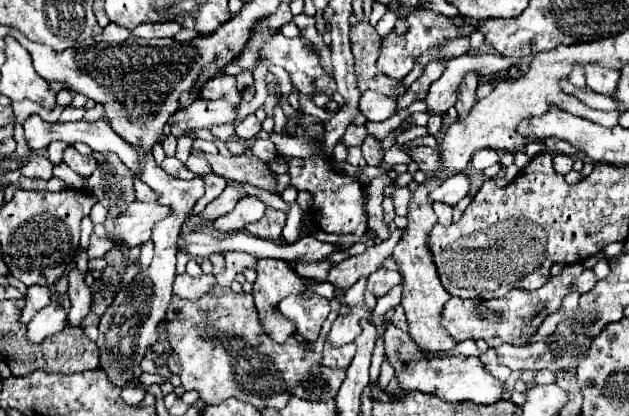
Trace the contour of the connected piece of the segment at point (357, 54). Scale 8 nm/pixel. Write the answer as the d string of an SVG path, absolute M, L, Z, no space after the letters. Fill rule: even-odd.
M361 21L351 28L350 39L360 94L364 94L366 90L376 90L390 98L398 98L406 90L406 86L402 80L390 78L376 68L382 38L370 26L369 21Z

